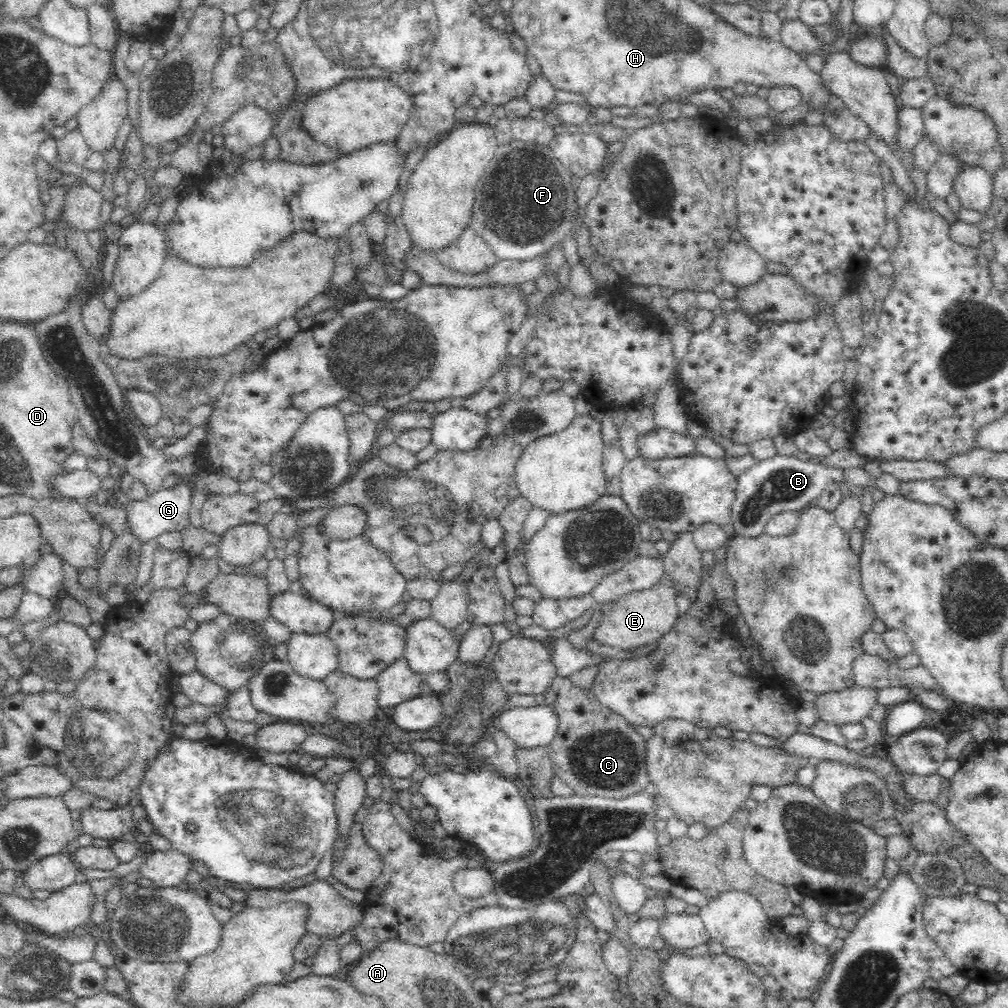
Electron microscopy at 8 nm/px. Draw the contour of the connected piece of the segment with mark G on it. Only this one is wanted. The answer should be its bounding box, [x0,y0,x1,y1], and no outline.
[123,479,193,545]

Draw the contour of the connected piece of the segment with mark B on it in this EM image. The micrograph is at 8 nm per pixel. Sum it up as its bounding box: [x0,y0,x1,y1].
[731,455,842,538]

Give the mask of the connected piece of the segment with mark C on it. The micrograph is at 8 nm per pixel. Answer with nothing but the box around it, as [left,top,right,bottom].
[543,676,650,799]

